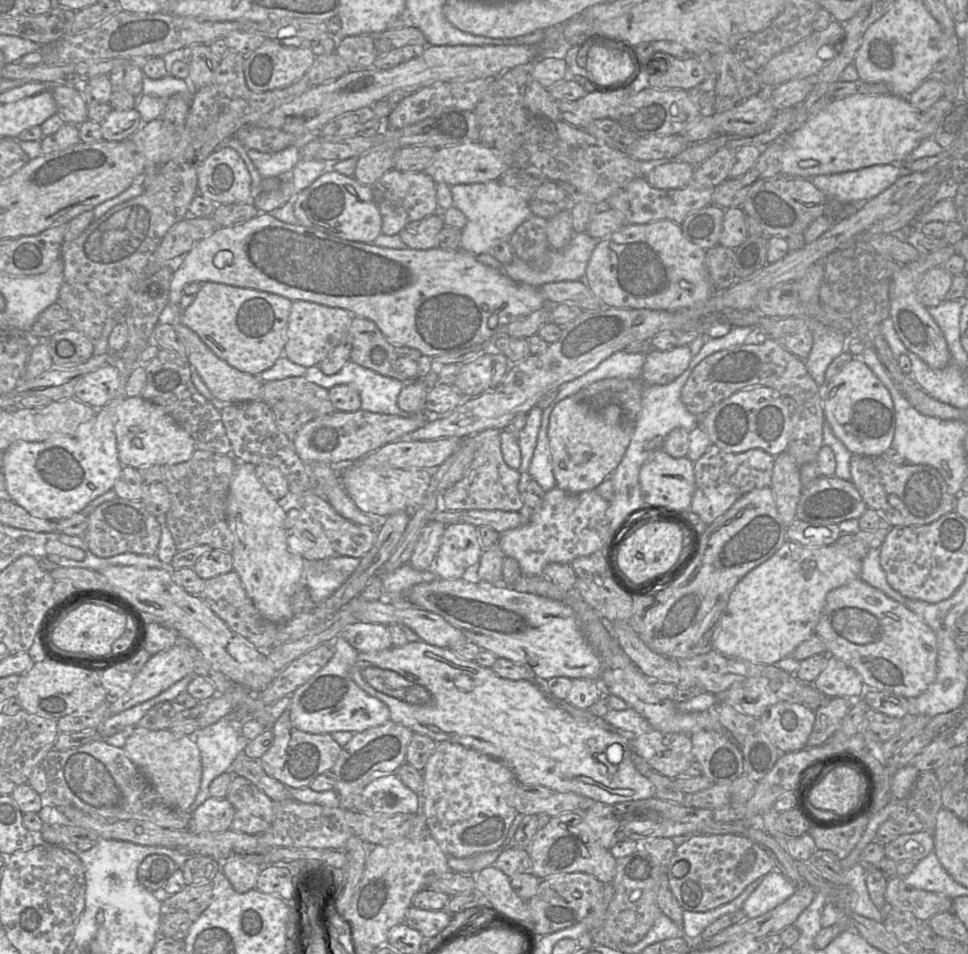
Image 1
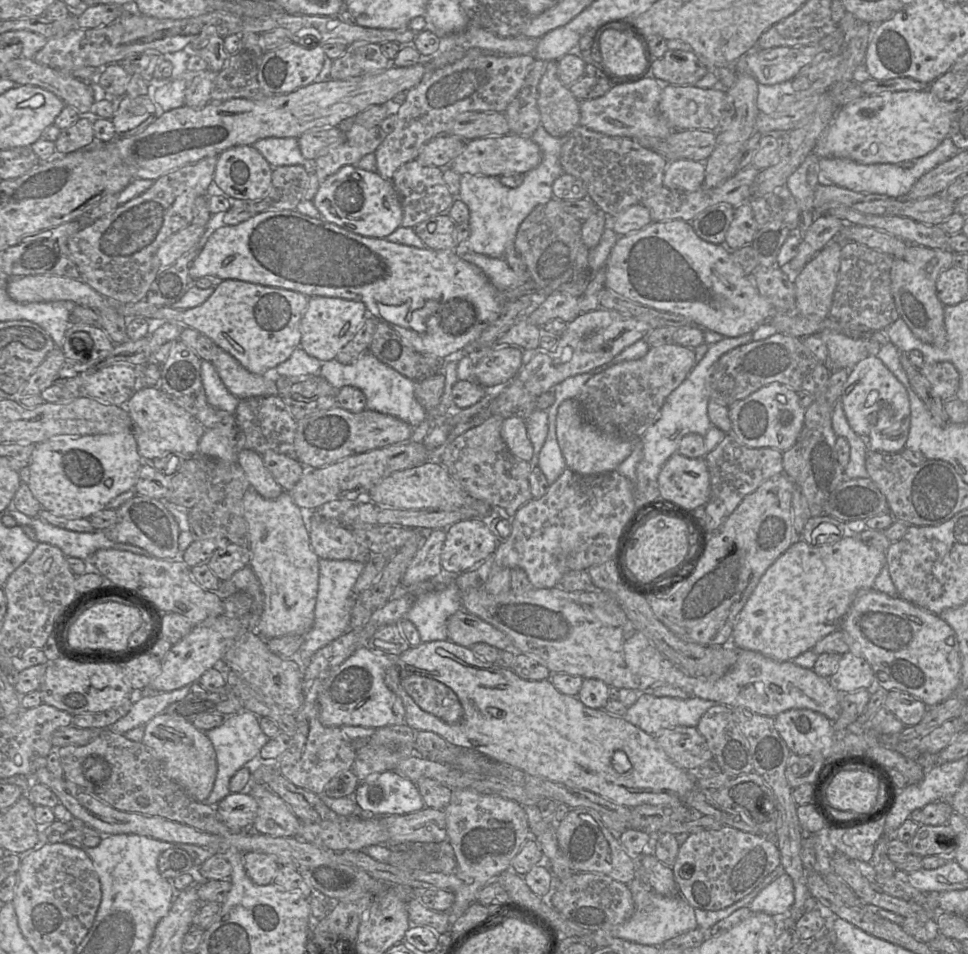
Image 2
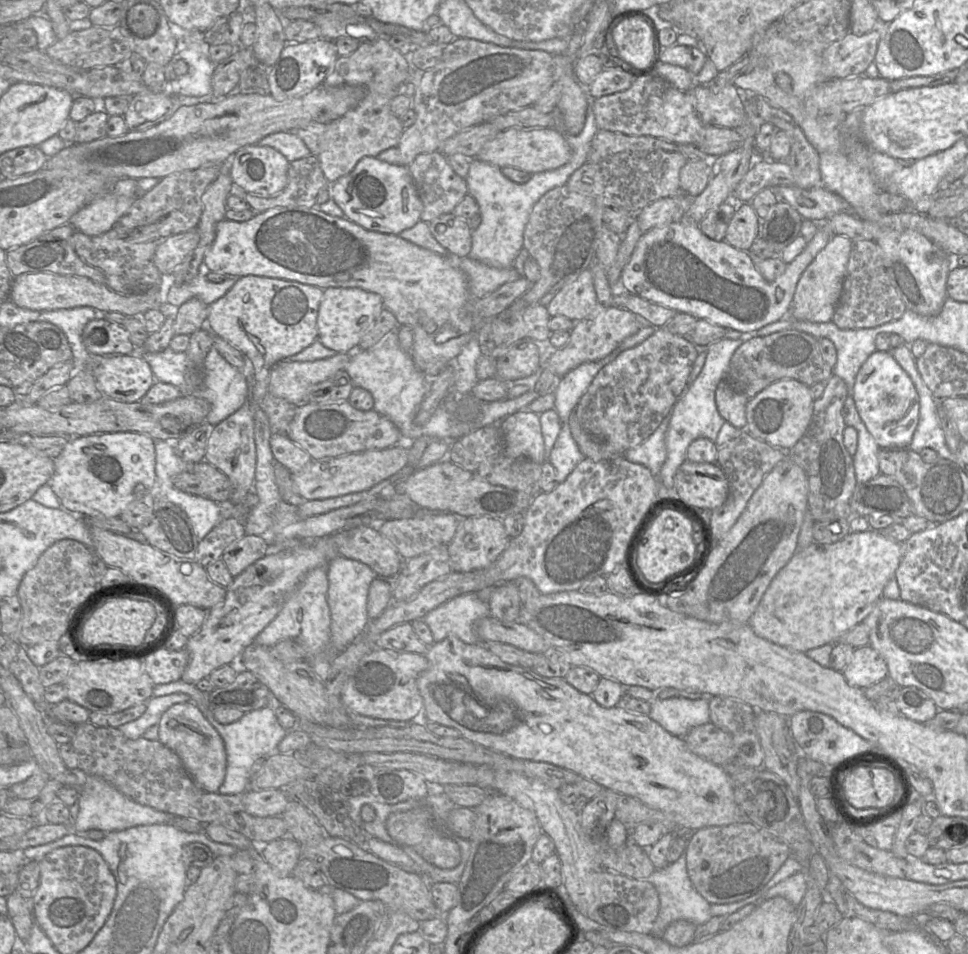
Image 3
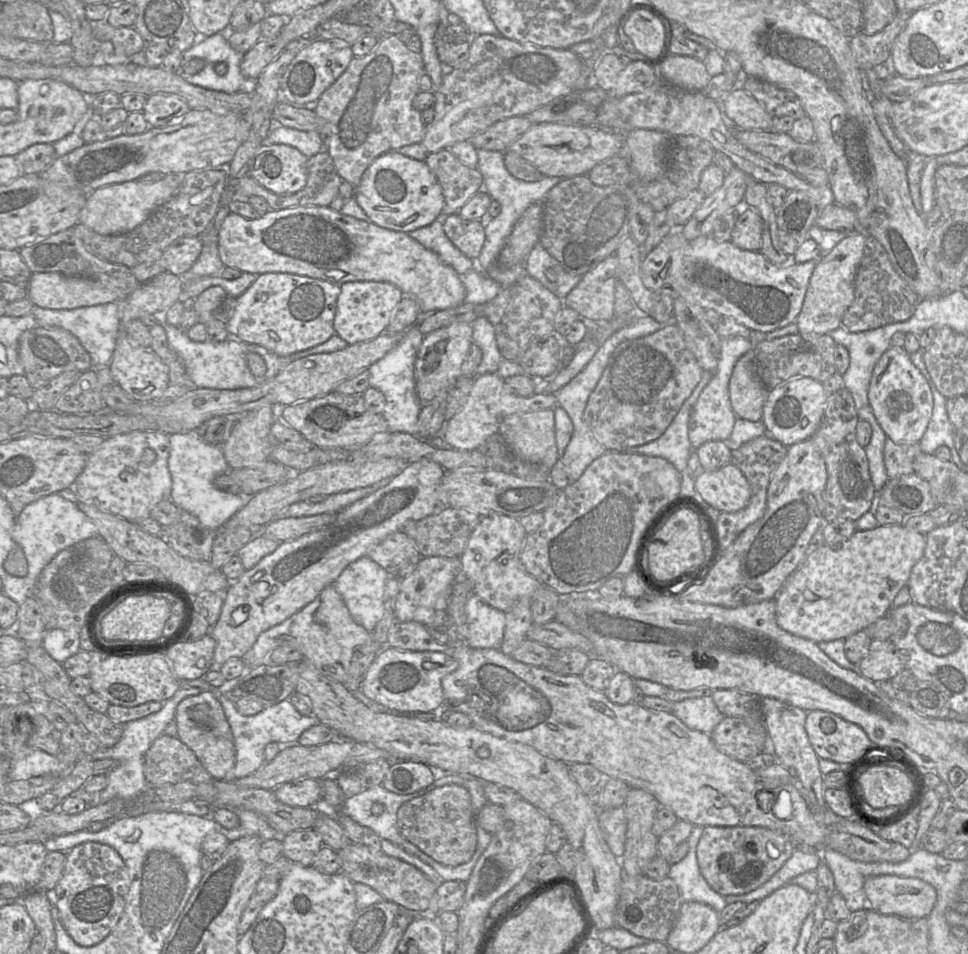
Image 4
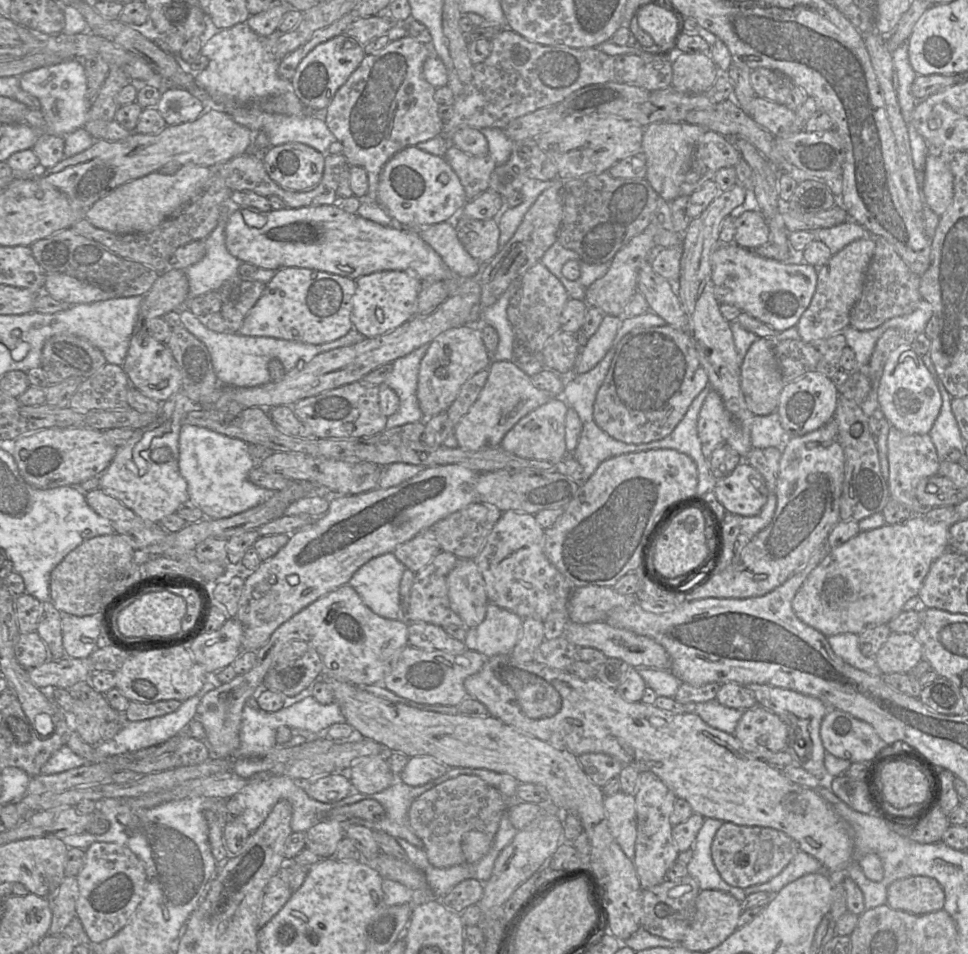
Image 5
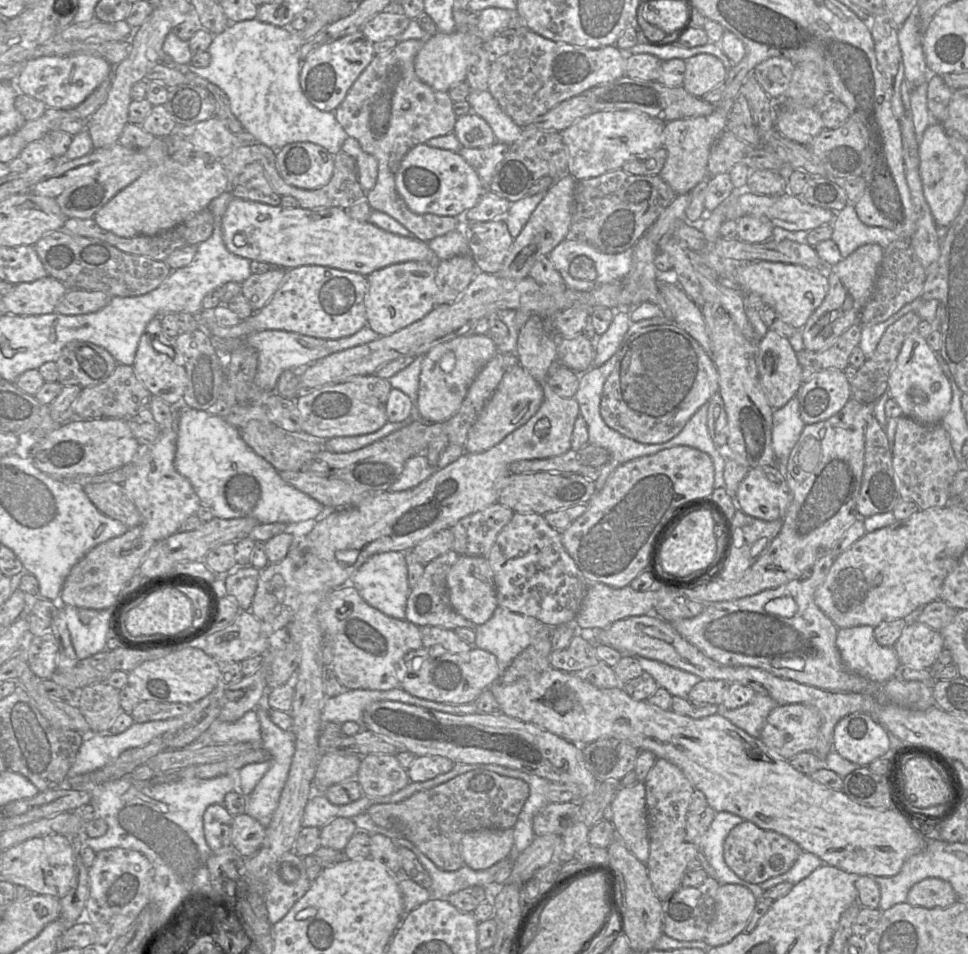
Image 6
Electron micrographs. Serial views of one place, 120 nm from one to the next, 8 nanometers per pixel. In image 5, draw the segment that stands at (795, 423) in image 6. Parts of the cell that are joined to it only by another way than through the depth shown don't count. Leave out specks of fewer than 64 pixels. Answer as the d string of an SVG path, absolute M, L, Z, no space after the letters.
M777 412L755 416L751 429L751 443L756 448L782 447L787 440Z

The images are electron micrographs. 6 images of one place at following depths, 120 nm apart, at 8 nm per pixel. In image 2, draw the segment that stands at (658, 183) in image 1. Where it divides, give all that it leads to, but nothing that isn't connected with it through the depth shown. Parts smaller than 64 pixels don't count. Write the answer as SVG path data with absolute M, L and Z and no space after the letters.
M676 159L669 161L663 177L663 186L677 191L694 192L703 186L704 162Z

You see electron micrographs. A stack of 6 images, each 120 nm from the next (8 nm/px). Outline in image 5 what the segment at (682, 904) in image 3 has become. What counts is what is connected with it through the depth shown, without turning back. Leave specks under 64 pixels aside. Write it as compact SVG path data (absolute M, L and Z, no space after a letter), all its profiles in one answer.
M705 818L694 843L694 853L687 865L689 876L695 879L701 889L724 891L743 901L747 895L744 889L727 884L718 873L711 856L711 845L717 830L724 822L715 818Z

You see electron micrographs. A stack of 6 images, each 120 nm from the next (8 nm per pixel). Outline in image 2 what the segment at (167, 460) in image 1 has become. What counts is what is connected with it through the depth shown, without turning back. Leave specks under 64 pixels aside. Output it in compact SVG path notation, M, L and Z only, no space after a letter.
M158 387L138 388L124 406L132 419L131 430L144 461L168 453L180 453L187 457L198 455L198 443L206 429Z

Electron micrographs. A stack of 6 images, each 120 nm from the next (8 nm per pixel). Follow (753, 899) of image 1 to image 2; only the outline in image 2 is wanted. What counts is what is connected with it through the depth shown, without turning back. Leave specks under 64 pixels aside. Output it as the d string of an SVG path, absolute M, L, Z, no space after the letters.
M785 872L764 888L749 904L752 913L784 915L792 907L795 899L792 878Z

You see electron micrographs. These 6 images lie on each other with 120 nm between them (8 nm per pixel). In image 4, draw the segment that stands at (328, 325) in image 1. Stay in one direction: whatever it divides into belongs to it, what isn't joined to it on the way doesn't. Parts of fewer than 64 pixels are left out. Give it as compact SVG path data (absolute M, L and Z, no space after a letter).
M356 281L344 283L340 288L333 325L335 334L348 345L367 342L383 334L391 312L405 297L398 287L389 282Z

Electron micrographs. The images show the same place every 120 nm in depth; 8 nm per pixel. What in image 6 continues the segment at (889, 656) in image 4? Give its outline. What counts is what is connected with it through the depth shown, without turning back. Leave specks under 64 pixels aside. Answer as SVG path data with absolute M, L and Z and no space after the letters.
M915 622L908 623L893 648L901 665L922 670L931 668L945 645L940 631Z

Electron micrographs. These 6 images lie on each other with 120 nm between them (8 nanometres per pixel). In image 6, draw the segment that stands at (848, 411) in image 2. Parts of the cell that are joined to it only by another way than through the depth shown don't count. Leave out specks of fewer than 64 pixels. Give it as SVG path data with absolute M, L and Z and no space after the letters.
M915 330L908 335L888 379L888 394L902 409L903 416L926 425L940 424L950 409L952 388L926 339Z

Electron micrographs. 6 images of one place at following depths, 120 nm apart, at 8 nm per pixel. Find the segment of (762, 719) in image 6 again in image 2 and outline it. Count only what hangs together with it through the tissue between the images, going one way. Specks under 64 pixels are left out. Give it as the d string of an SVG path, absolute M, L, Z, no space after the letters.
M643 693L627 709L623 718L646 733L658 737L675 727L696 727L706 711L716 704L720 703L699 697L680 699Z

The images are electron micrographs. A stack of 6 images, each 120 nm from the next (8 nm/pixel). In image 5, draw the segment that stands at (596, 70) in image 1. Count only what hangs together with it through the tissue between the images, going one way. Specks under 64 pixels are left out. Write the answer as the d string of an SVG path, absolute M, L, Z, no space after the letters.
M650 2L641 6L632 19L636 19L639 27L653 39L657 50L669 42L675 33L674 16Z

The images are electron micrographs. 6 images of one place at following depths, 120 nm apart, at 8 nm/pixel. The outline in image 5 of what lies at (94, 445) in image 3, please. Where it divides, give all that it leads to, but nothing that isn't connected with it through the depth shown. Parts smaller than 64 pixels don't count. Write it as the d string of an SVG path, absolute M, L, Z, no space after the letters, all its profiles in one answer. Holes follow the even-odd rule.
M147 427L135 429L132 437L117 448L107 469L99 475L99 488L120 500L143 519L157 523L165 516L175 513L181 504L189 500L187 483L179 472L178 457L175 433L163 432L163 429L148 431ZM148 432L153 433L149 448L133 457L133 447Z

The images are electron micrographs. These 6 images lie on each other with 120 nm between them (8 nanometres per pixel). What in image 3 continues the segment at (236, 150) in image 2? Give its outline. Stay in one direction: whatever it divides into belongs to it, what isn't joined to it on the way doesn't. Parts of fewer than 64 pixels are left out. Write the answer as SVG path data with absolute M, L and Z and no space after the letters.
M257 144L239 149L230 158L230 176L245 191L276 196L287 185L290 162L276 149Z

